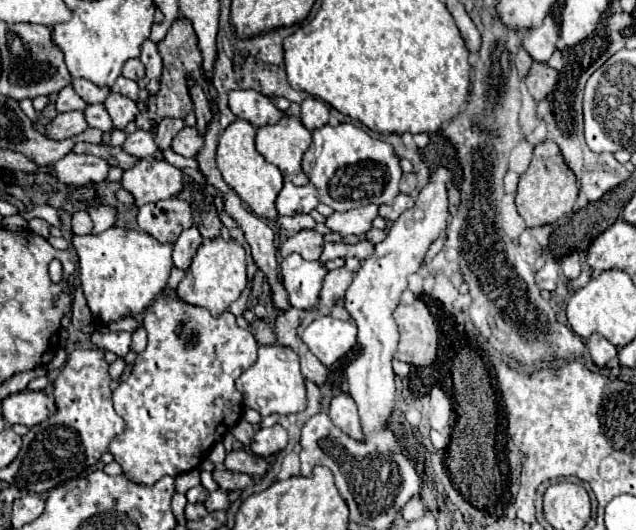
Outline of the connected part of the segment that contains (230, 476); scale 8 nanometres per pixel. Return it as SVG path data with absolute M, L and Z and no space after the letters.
M214 469L214 481L220 485L222 491L230 493L230 491L236 491L236 489L246 489L246 487L252 487L254 481L250 475L244 475L244 473L230 473L228 469Z

